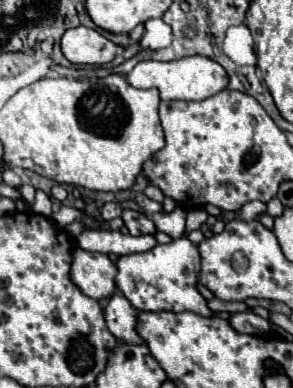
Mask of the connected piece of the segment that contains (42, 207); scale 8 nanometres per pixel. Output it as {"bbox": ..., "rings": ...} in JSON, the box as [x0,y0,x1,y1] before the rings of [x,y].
{"bbox":[31,190,53,218],"rings":[[[37,190],[37,194],[35,194],[35,202],[33,202],[31,210],[33,210],[33,212],[37,212],[37,214],[43,214],[45,218],[51,218],[51,214],[53,214],[51,206],[53,206],[51,196],[49,196],[49,194],[45,194],[43,190]]]}

